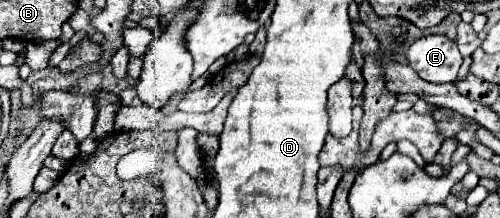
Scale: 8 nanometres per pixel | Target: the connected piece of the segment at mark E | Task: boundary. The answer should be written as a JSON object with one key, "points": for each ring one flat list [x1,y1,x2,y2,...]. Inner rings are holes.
{"points":[[427,35,417,39,407,49,409,67,431,83,457,81,457,71,463,63,463,57,457,49,457,43,445,35]]}

